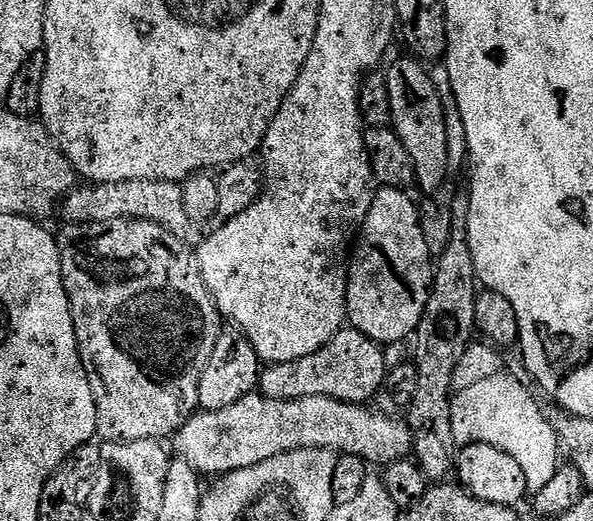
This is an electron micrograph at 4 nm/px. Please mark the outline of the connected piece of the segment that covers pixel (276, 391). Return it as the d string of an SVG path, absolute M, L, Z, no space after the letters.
M344 327L313 355L293 359L280 365L268 364L259 374L258 392L269 399L292 401L310 397L328 397L363 405L375 392L384 388L389 372L389 360L383 354L384 346L369 339L361 331Z

